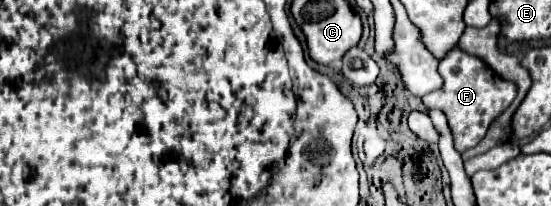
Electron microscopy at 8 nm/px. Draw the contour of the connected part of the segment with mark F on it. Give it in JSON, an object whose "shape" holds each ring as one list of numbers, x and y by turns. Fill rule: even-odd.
{"shape":[[454,46,442,58,440,74,444,78,444,86,422,96,422,102,426,108,438,108,446,114,448,126,454,136,454,148,458,152,466,152,486,136,490,124,512,104,512,100,516,98,516,84,512,80,500,78,486,62,464,52,458,46]]}

